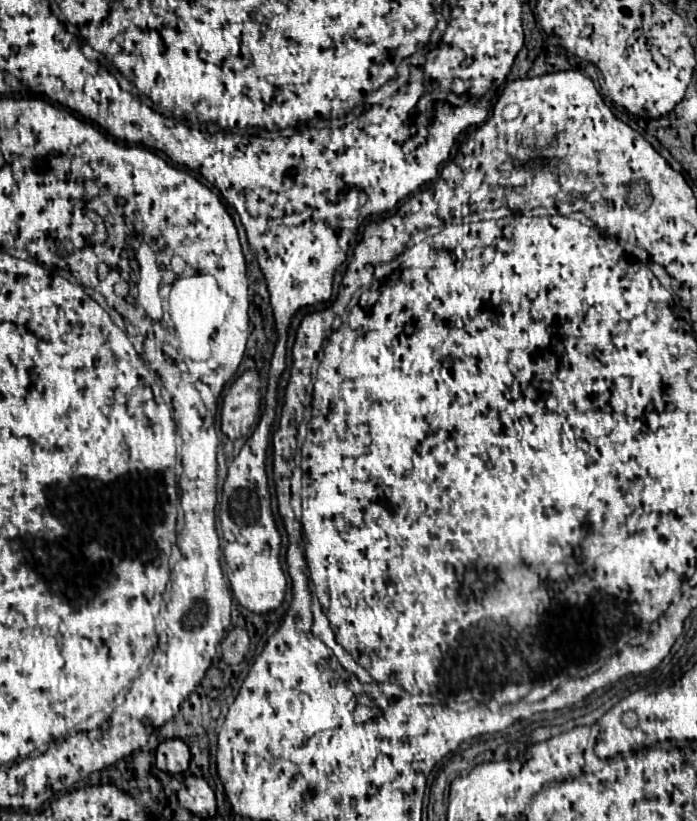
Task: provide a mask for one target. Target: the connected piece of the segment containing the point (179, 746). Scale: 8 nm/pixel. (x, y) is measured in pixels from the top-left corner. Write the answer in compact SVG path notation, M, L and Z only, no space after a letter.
M178 738L162 742L155 750L155 766L172 776L186 772L188 764L190 764L190 750Z

